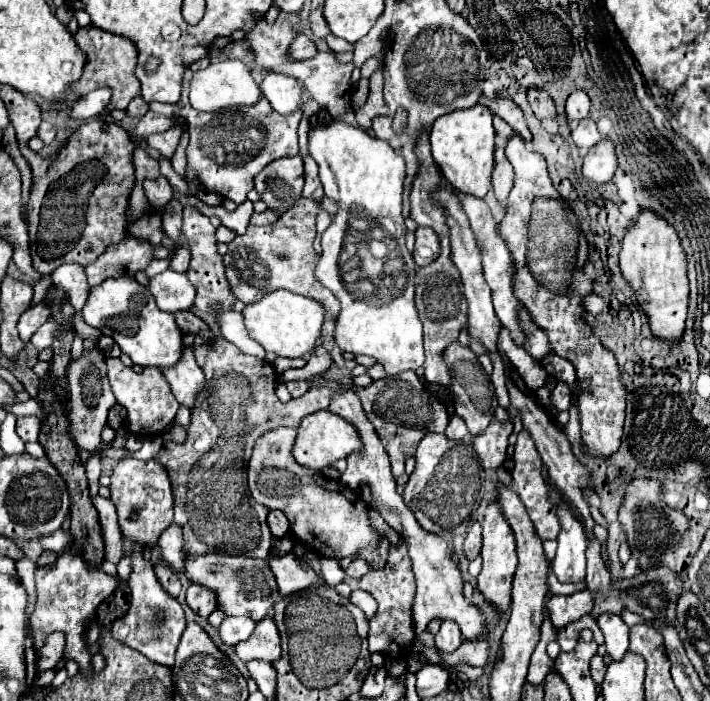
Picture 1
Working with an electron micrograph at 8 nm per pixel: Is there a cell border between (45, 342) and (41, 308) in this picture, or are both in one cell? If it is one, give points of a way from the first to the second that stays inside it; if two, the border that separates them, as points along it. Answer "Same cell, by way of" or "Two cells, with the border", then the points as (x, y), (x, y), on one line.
Two cells, with the border (30, 343), (31, 336), (33, 336), (33, 334), (35, 334), (35, 332), (44, 323), (47, 323), (48, 319), (51, 316)

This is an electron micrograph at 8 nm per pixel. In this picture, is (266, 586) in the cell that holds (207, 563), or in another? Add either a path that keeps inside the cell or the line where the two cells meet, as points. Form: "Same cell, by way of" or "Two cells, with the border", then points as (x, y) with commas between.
Same cell, by way of (212, 567)

